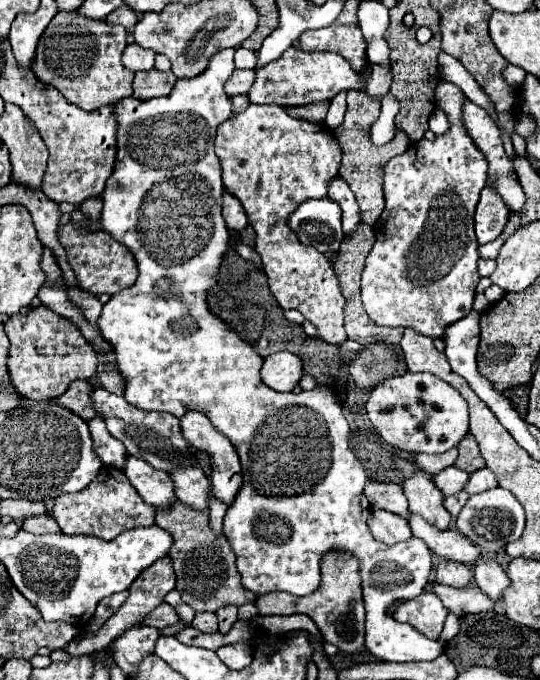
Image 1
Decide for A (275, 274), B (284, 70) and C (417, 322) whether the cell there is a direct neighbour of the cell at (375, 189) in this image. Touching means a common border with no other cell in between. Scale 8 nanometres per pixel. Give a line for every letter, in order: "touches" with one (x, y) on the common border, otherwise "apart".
A: touches (339, 148)
B: touches (365, 92)
C: touches (382, 181)

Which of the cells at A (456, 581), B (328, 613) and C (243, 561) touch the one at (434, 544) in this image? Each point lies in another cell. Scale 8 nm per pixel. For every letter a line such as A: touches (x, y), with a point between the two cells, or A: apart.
A: touches (459, 561)
B: apart
C: touches (423, 541)

